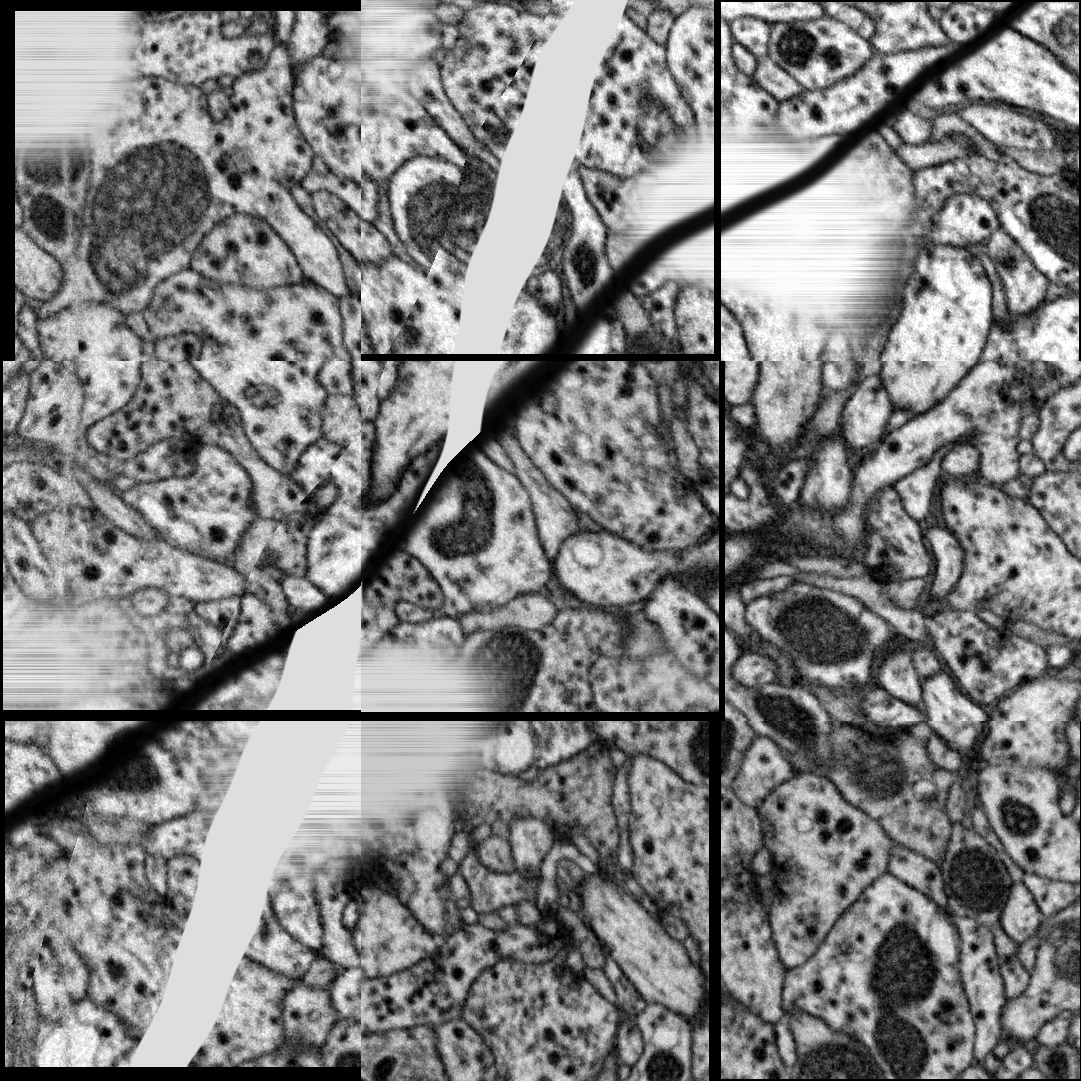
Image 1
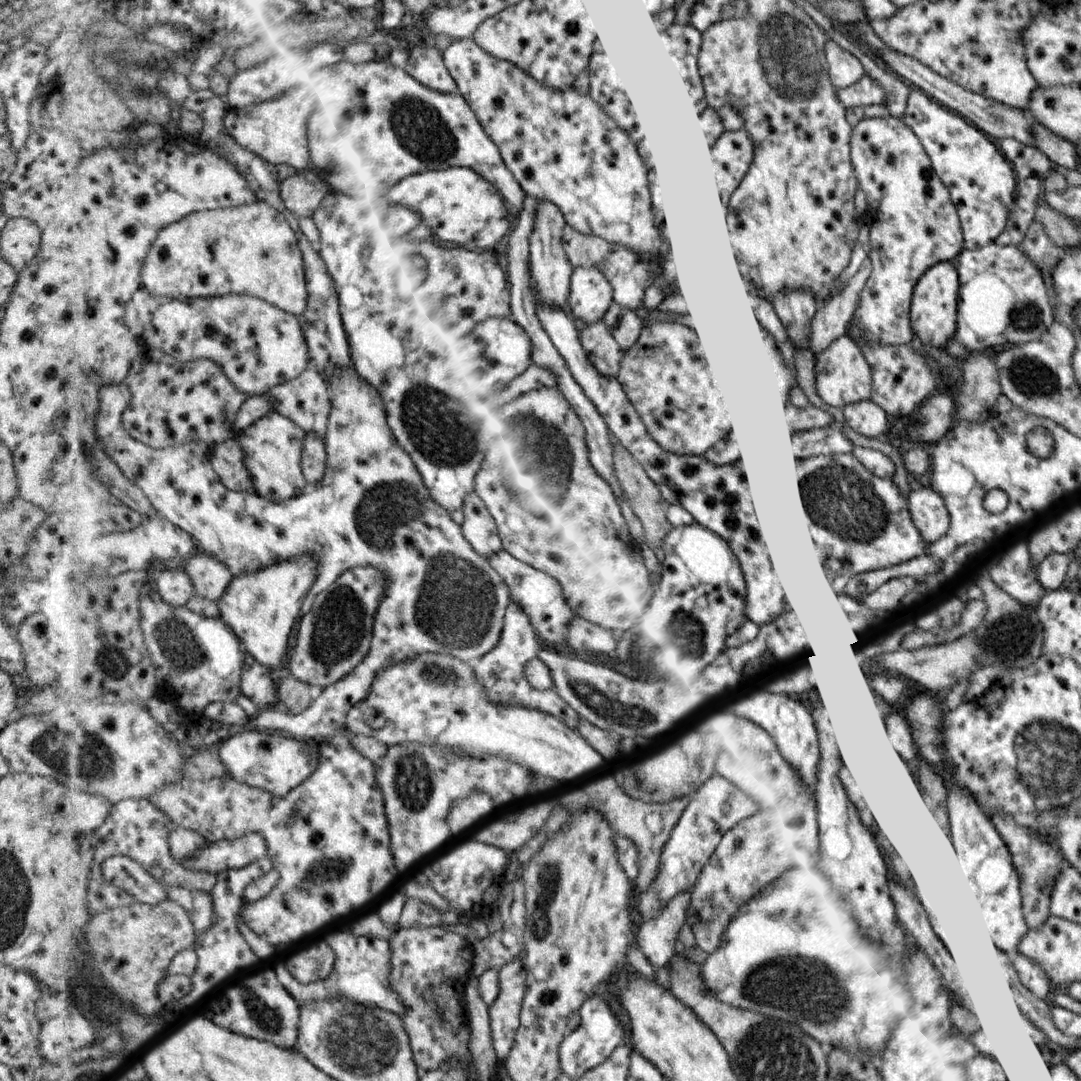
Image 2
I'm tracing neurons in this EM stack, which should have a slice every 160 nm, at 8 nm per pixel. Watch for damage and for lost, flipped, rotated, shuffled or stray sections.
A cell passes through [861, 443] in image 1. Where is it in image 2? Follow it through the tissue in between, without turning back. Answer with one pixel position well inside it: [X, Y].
[867, 418]

